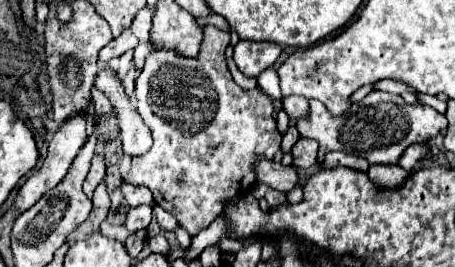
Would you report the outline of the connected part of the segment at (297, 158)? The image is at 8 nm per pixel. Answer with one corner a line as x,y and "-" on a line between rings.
301,137
293,149
291,149
291,155
293,155
293,165
295,167
301,167
301,169
307,169
311,165
315,165
317,161
317,147
319,143
315,139
305,139

